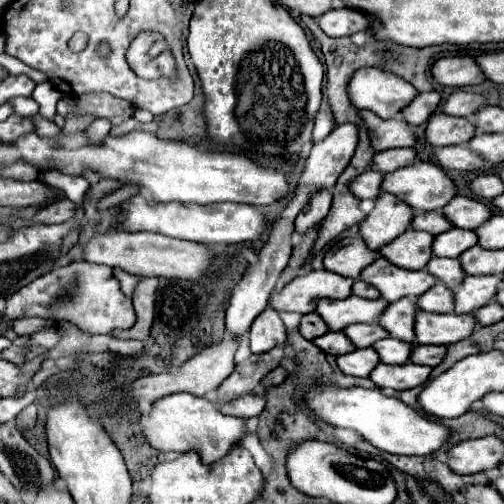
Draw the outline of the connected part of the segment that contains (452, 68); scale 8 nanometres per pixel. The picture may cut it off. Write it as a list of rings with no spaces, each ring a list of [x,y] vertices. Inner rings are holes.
[[[442,57],[434,65],[432,77],[444,87],[466,87],[468,83],[482,83],[486,79],[472,57]]]

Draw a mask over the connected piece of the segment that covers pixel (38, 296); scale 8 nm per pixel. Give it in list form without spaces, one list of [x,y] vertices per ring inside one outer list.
[[[78,261],[64,267],[54,267],[44,277],[38,277],[32,281],[32,285],[26,285],[24,289],[16,291],[8,301],[4,309],[6,319],[18,319],[18,317],[44,317],[54,321],[70,321],[82,331],[88,333],[110,333],[114,329],[130,329],[136,321],[132,299],[124,297],[120,291],[120,283],[112,275],[110,267]]]

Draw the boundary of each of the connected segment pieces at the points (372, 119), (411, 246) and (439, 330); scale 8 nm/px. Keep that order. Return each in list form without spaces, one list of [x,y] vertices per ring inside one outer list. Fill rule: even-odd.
[[[360,111],[360,117],[366,123],[368,137],[372,141],[374,151],[384,151],[384,149],[392,149],[392,147],[414,147],[414,143],[416,143],[414,131],[400,117],[380,119],[372,111]]]
[[[408,229],[398,239],[384,245],[384,249],[380,249],[380,255],[398,267],[418,271],[432,257],[432,241],[434,237],[426,231]]]
[[[416,311],[416,341],[420,345],[450,345],[472,335],[476,329],[476,319],[468,315],[438,315]]]

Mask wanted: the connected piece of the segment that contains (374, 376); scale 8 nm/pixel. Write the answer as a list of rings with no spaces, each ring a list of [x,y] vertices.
[[[404,363],[404,365],[376,365],[370,373],[370,379],[378,387],[390,387],[390,389],[412,389],[430,377],[430,367],[426,365],[416,365],[416,363]]]

